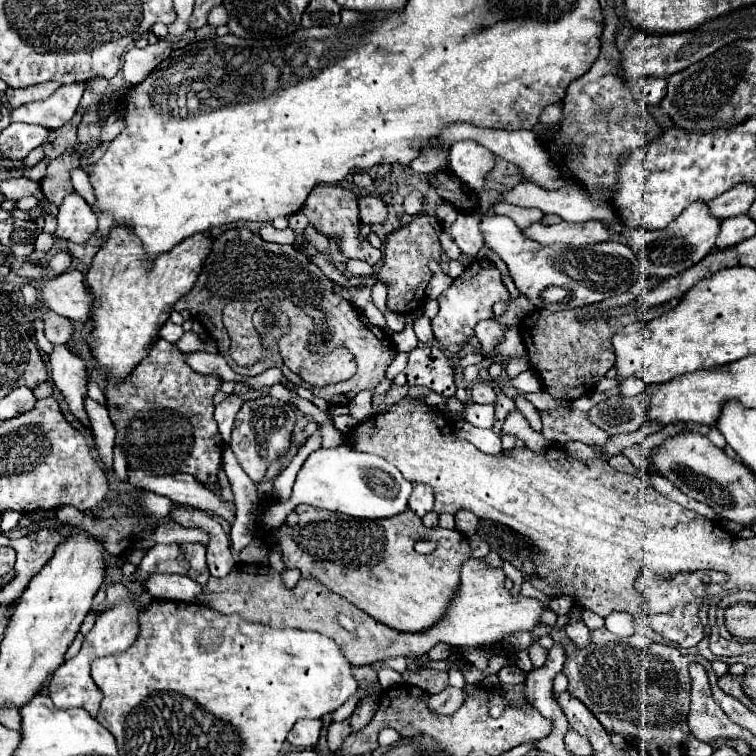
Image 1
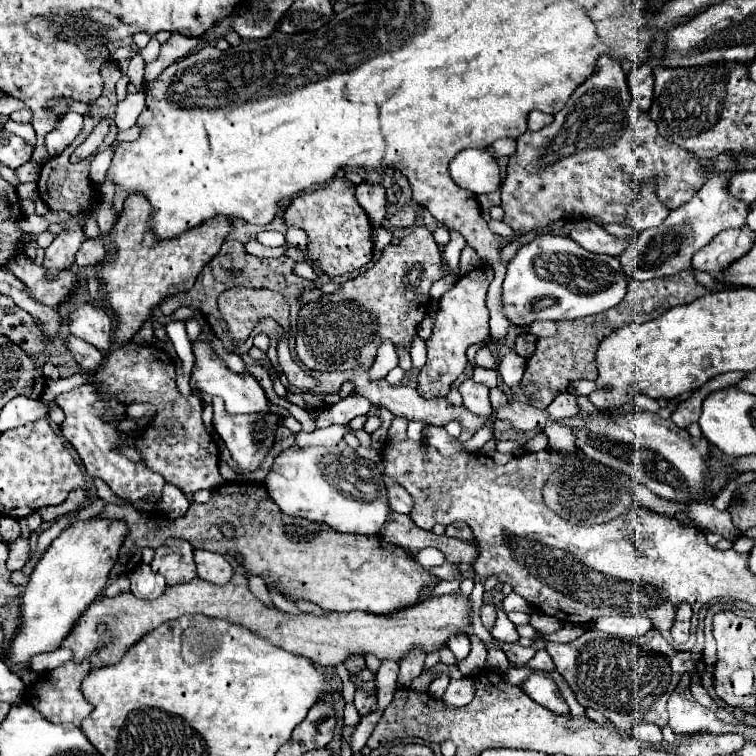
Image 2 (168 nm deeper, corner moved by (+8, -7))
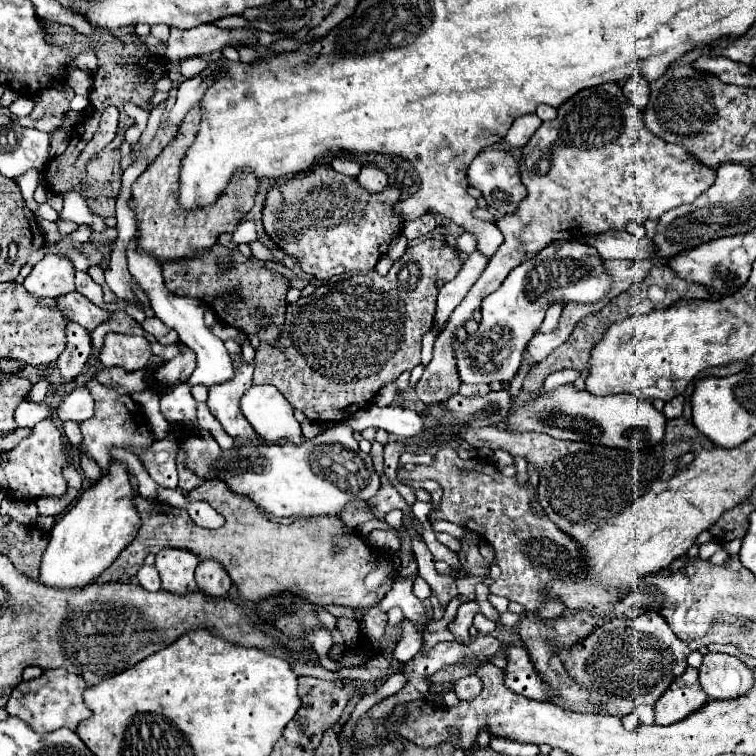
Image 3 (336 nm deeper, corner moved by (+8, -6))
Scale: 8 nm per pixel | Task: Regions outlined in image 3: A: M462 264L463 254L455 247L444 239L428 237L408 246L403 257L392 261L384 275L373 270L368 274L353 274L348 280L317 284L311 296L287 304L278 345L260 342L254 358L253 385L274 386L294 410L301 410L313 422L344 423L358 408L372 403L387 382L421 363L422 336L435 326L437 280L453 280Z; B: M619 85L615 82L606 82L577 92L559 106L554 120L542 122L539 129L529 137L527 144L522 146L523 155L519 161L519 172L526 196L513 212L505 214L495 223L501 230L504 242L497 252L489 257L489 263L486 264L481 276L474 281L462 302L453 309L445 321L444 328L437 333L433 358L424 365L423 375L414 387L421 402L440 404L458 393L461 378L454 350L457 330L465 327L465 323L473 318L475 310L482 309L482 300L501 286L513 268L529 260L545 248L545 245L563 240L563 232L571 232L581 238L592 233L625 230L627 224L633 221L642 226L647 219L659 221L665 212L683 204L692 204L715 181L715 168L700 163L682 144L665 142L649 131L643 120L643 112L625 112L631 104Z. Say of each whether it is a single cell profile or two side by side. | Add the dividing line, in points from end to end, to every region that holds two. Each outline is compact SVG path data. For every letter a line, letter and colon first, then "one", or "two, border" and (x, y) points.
A: one
B: one

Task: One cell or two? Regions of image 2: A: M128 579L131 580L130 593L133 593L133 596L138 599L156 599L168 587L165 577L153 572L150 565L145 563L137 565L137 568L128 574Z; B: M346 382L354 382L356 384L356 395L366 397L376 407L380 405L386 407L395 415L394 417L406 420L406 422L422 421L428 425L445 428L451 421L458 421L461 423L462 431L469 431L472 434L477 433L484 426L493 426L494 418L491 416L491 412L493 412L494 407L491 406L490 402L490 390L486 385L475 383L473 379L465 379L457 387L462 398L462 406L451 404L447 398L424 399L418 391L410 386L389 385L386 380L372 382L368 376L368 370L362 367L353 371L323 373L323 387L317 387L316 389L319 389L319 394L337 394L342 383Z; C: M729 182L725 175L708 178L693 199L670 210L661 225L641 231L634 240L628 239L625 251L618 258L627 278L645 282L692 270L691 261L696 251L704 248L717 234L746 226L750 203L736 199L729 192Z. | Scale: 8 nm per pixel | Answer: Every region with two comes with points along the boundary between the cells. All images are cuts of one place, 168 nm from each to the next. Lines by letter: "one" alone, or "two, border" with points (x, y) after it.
A: one
B: two, border (462, 406), (477, 415), (490, 416)
C: one

